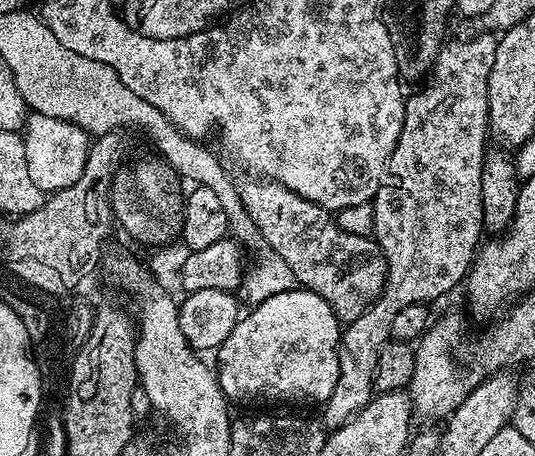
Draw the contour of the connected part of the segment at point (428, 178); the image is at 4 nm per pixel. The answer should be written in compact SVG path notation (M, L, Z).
M483 35L487 36L475 36L472 40L455 40L452 44L451 41L444 43L435 60L435 67L431 69L426 81L427 89L416 96L406 97L401 138L397 138L397 146L387 163L387 175L379 185L373 201L373 239L379 244L387 260L386 287L356 321L348 323L342 329L339 337L337 386L333 386L333 394L329 394L329 398L322 405L321 423L324 429L334 430L341 427L371 401L379 351L391 340L391 327L399 311L414 304L430 305L431 300L441 299L458 284L460 287L475 262L477 249L485 236L481 206L481 170L483 156L489 151L489 76L499 44L494 35Z

